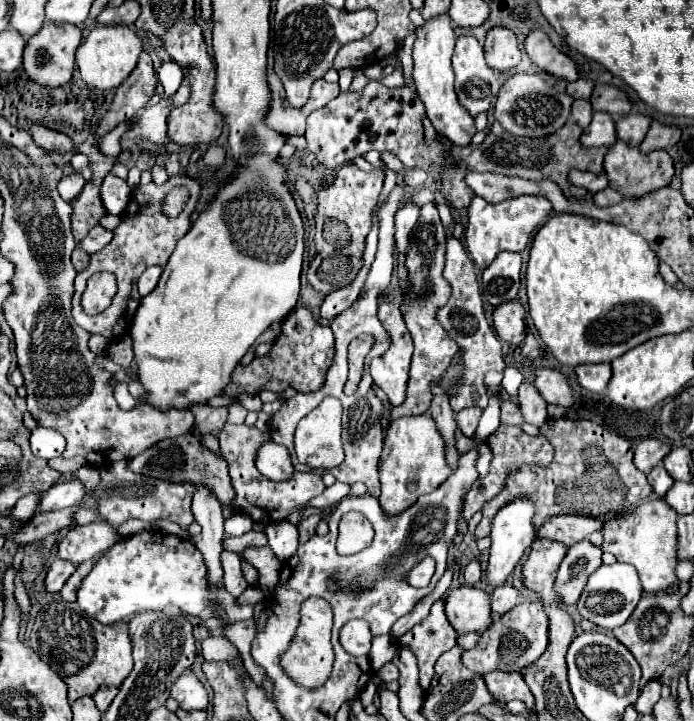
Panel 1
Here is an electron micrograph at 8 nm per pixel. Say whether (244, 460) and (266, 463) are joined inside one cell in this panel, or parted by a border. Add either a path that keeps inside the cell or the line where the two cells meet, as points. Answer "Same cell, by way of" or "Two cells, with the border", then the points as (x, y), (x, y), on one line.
Two cells, with the border (271, 439), (257, 447), (255, 465), (258, 472), (270, 480), (286, 481), (292, 477), (295, 471)

